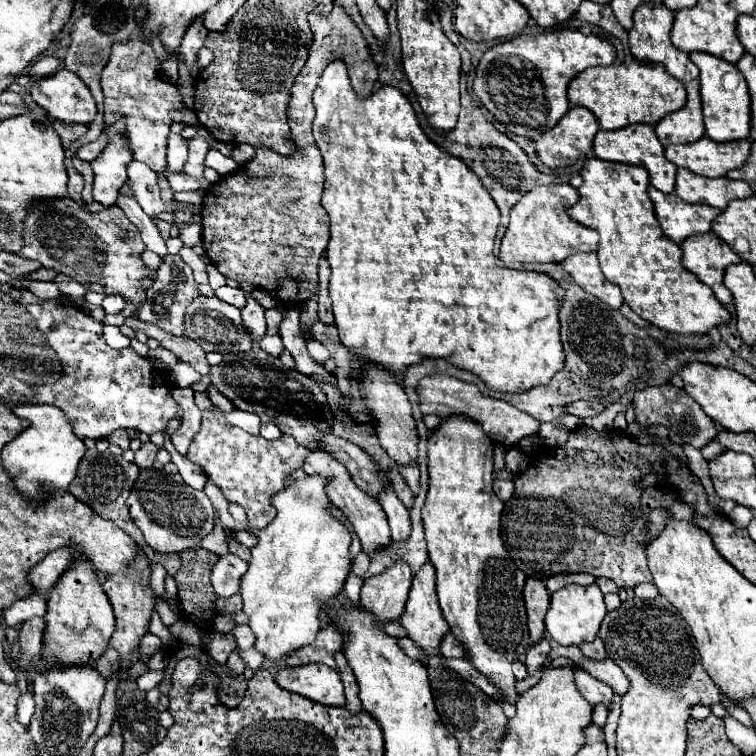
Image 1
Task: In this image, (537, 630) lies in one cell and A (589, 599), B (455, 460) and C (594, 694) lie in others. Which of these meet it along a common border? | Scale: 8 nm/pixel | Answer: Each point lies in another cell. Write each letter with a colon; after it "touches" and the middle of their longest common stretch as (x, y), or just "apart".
A: touches (545, 615)
B: touches (525, 611)
C: apart

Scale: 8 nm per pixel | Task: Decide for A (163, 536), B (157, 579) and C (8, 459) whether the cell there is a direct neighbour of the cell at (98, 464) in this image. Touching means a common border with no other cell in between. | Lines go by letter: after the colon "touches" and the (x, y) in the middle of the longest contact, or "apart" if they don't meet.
A: touches (138, 526)
B: touches (161, 565)
C: touches (76, 471)

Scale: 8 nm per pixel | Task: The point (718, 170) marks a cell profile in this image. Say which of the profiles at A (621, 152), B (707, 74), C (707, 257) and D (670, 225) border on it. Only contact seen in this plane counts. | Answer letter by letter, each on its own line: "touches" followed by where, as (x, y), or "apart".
A: touches (668, 159)
B: touches (725, 140)
C: apart
D: apart

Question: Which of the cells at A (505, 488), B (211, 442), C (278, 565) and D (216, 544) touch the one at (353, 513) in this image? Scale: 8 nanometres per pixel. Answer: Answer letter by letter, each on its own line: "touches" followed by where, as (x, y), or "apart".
A: apart
B: touches (305, 459)
C: touches (327, 485)
D: apart

